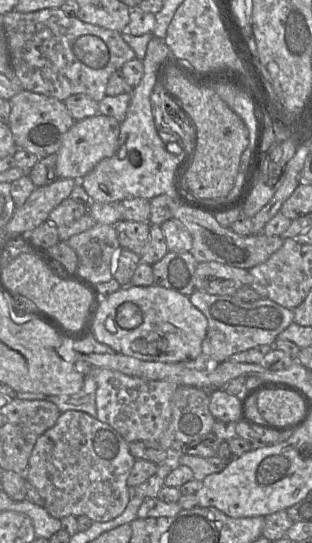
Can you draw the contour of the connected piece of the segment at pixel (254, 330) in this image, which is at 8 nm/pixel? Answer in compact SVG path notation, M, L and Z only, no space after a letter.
M195 290L189 299L207 318L208 327L202 342L202 354L221 363L235 354L258 345L273 346L277 336L293 321L293 310L268 298L254 302L241 301L231 295L211 295Z

